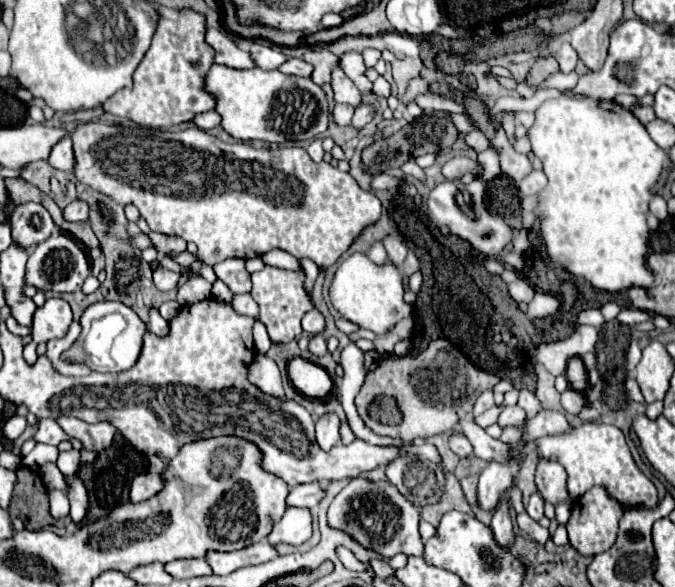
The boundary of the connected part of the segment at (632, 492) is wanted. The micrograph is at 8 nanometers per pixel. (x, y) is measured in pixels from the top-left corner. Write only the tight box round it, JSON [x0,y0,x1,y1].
[538,422,658,508]

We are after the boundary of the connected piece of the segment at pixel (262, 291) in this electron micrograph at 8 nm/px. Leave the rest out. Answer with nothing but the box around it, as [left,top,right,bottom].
[250,266,314,344]

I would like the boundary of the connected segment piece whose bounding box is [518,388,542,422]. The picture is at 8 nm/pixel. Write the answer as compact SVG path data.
M526 388L520 392L518 406L522 406L522 408L526 410L526 422L542 410L542 404L540 404L540 400L536 398L536 394L534 394L534 392L530 392L530 390L526 390Z

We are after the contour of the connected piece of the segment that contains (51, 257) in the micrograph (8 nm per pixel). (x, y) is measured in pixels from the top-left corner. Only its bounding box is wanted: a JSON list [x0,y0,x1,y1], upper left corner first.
[26,232,90,292]

